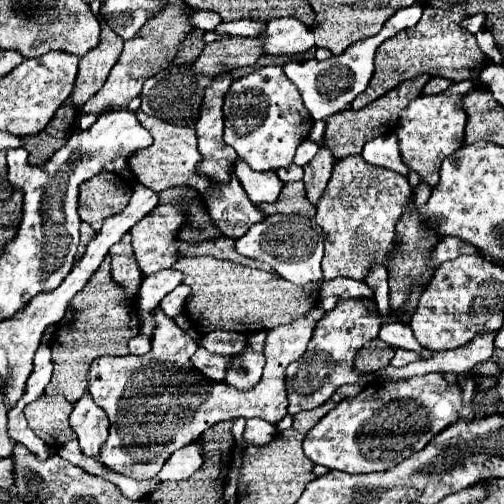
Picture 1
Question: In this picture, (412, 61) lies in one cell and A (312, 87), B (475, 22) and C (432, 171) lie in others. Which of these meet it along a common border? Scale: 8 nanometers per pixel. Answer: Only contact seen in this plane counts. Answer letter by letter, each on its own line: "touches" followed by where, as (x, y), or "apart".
A: touches (376, 51)
B: touches (465, 28)
C: touches (461, 80)

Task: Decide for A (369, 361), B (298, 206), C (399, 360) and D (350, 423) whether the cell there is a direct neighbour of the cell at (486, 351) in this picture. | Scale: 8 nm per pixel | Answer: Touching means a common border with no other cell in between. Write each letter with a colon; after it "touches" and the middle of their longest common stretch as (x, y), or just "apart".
A: touches (381, 368)
B: apart
C: touches (405, 364)
D: touches (410, 377)

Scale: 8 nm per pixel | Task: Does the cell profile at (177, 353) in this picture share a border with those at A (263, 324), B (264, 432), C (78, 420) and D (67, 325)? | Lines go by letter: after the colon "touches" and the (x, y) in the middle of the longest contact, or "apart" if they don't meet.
A: touches (292, 322)
B: touches (261, 419)
C: touches (106, 416)
D: touches (97, 358)

